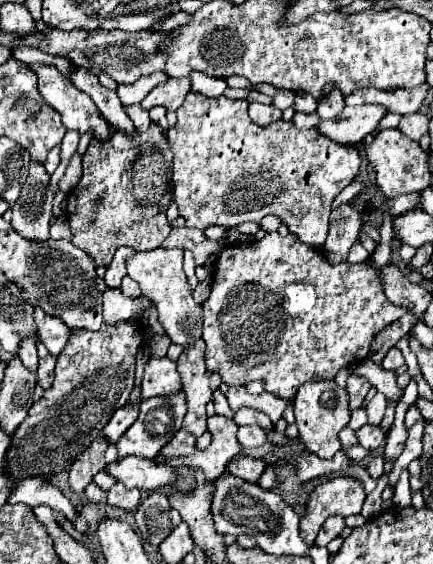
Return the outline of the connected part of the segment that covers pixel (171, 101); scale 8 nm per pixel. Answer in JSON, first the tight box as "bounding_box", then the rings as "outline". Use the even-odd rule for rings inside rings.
{"bounding_box":[140,77,192,111],"outline":[[[188,77],[168,79],[166,83],[160,83],[158,87],[154,87],[154,89],[150,91],[150,95],[148,95],[140,105],[142,105],[144,109],[150,109],[150,107],[154,107],[154,105],[162,105],[162,107],[166,107],[168,111],[170,111],[170,109],[176,111],[176,109],[184,103],[184,99],[186,99],[186,95],[190,93],[190,89],[192,89],[192,83],[190,83]]]}

